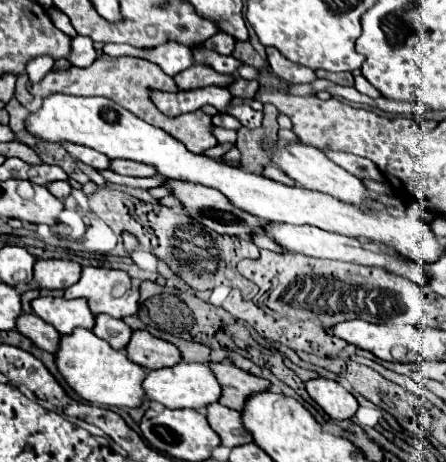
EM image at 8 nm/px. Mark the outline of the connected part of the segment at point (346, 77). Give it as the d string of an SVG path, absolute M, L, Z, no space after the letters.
M316 70L316 76L318 78L326 78L334 84L340 84L340 86L352 86L354 84L354 78L350 72L342 72L342 74L332 74L332 72L326 72L326 70Z

